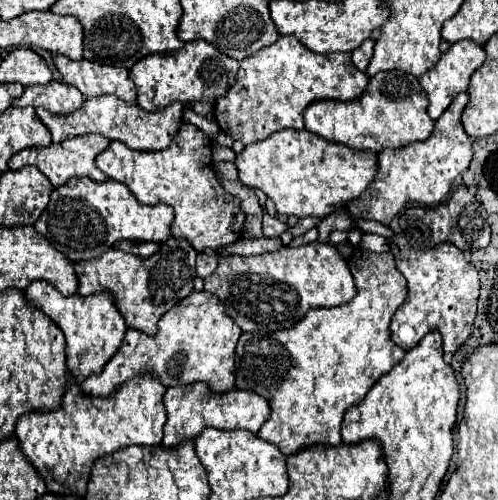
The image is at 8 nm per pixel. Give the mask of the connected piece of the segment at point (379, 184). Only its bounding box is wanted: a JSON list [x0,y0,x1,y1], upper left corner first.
[348,94,472,226]

